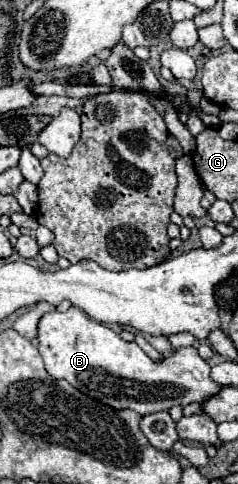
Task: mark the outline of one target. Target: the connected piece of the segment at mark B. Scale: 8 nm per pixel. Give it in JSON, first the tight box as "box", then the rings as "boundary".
{"box":[38,307,220,417],"boundary":[[[78,307],[64,313],[46,313],[38,323],[38,341],[46,371],[54,379],[66,379],[88,397],[114,409],[132,409],[142,417],[168,411],[174,405],[202,403],[220,391],[220,385],[210,379],[210,365],[198,355],[196,347],[176,349],[164,357],[164,363],[154,363],[136,343],[124,341]]]}

